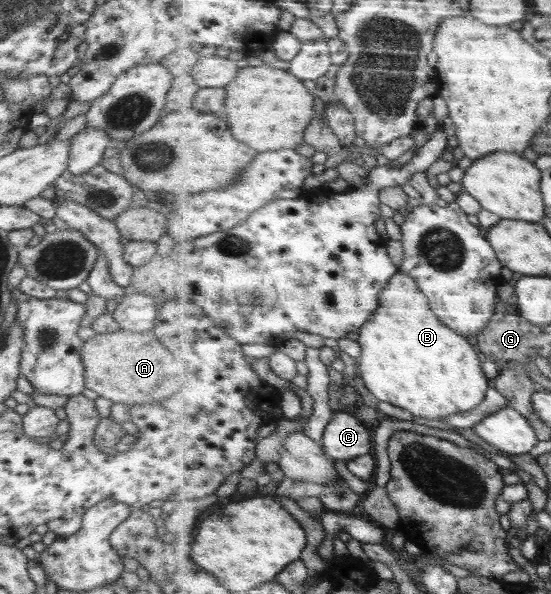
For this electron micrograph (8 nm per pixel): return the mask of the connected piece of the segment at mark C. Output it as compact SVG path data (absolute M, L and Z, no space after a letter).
M340 410L326 429L323 448L329 456L347 463L372 453L374 445L373 429L360 417Z

